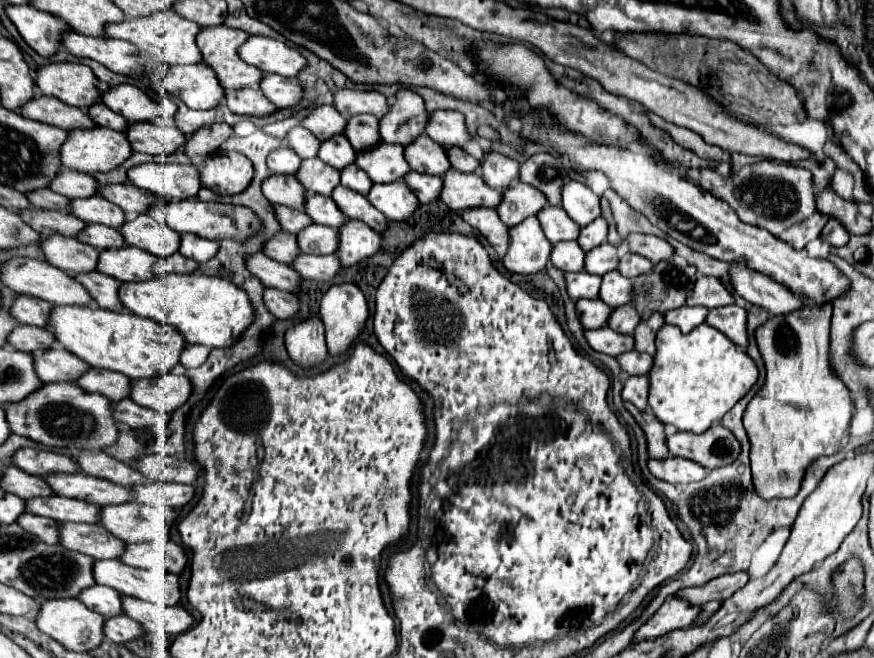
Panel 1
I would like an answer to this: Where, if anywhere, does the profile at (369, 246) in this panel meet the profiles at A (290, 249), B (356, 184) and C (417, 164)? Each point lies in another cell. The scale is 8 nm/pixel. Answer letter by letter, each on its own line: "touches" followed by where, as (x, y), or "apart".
A: apart
B: apart
C: apart

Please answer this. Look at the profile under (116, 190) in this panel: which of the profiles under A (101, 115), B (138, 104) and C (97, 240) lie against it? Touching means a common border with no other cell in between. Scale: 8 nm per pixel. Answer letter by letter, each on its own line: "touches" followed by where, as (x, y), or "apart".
A: apart
B: apart
C: apart

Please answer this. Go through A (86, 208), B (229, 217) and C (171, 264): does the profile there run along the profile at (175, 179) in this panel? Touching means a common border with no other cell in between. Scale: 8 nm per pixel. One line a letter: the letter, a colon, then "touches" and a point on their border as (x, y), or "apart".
A: apart
B: touches (179, 199)
C: apart

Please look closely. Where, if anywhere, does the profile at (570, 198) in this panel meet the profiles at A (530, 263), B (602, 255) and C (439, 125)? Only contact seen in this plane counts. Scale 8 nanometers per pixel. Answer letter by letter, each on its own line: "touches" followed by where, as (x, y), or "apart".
A: apart
B: apart
C: apart

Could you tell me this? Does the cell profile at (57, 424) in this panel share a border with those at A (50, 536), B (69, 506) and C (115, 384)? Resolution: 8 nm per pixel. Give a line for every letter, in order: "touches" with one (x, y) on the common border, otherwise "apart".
A: apart
B: apart
C: touches (93, 392)

